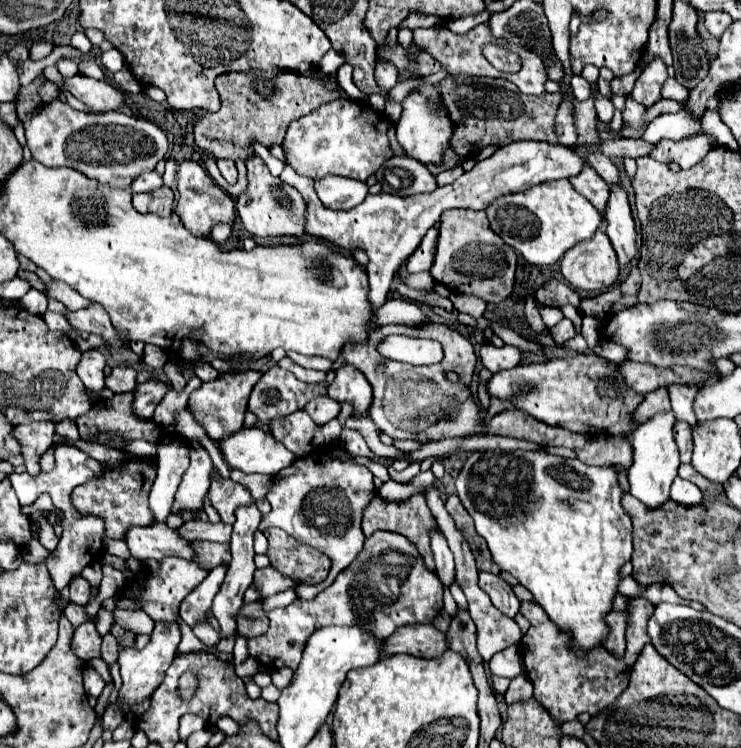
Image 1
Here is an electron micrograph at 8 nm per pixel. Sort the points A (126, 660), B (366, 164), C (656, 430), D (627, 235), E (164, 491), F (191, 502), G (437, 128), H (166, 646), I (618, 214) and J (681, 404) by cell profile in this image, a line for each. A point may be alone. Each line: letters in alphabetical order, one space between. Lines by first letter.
A H
B
C
D I
E
F
G
J

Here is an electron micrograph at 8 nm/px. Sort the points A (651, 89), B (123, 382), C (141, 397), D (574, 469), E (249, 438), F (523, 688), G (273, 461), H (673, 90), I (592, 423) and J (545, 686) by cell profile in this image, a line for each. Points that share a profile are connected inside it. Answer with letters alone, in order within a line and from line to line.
A
B
C
D
E G
F
H
I
J

